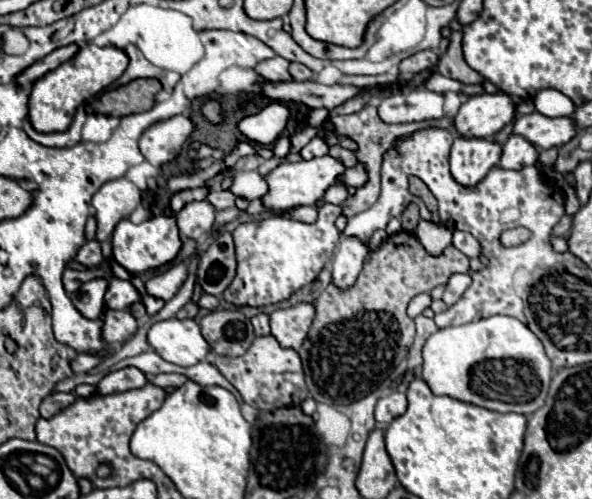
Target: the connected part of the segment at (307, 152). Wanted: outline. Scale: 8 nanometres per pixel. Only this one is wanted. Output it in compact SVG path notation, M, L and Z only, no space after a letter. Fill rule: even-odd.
M314 137L308 145L302 147L300 157L308 161L308 159L312 159L312 157L322 157L322 155L326 155L326 153L328 153L328 145L324 143L324 139L322 139L322 137Z

